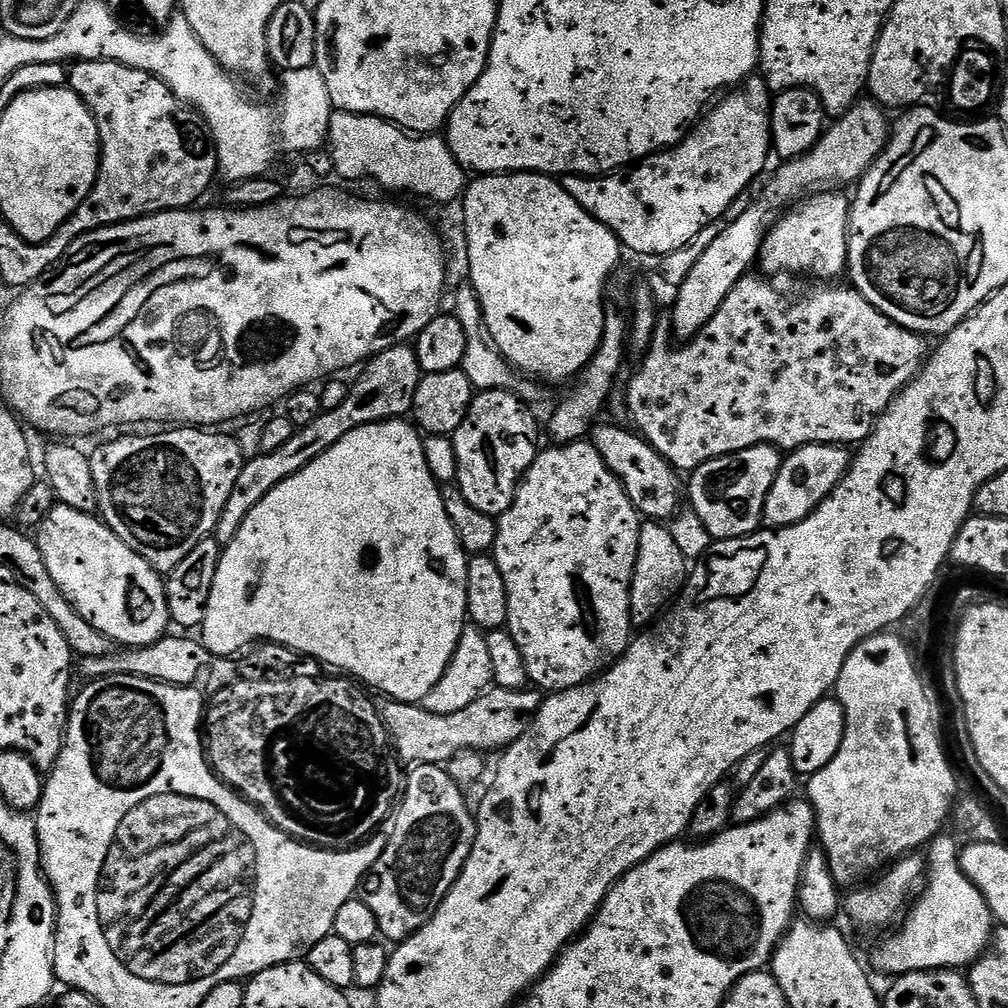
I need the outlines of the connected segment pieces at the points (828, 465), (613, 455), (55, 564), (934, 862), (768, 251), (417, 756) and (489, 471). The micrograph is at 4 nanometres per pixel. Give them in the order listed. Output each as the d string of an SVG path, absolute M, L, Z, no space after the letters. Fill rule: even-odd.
M807 444L789 451L783 457L774 486L770 486L770 494L766 494L763 523L775 530L805 520L840 485L849 463L849 449L839 444Z
M597 423L590 432L590 442L598 450L602 462L620 479L630 502L641 517L652 522L668 522L682 504L682 480L677 469L658 454L643 436L635 431L627 432L616 424Z
M57 503L55 510L40 524L38 543L50 578L58 582L62 594L66 594L78 614L82 614L94 630L106 634L117 645L129 648L145 647L165 637L170 617L161 573L152 568L146 558L130 550L103 519Z
M943 832L936 835L933 842L927 845L926 883L915 897L914 903L907 909L899 925L900 932L893 931L893 936L876 952L877 966L882 971L889 972L889 977L904 976L907 972L934 972L938 968L964 970L975 964L988 947L988 941L994 931L992 911L988 909L986 898L982 898L978 886L974 886L970 878L966 878L960 865L960 848L952 843L953 840L950 832Z
M820 190L793 203L765 234L759 267L764 267L768 274L803 274L820 282L843 277L848 266L850 219L850 200L844 194L840 190Z
M492 687L464 710L455 714L430 714L423 705L385 701L381 705L384 727L389 732L392 746L400 759L409 765L445 765L467 752L482 750L501 751L514 743L532 724L537 710L544 701L543 693L536 688L506 690Z
M506 388L476 392L472 397L472 406L469 408L462 426L458 426L458 430L453 432L450 437L454 446L454 454L458 458L455 483L462 490L466 502L470 502L470 506L474 506L474 510L482 510L482 514L487 516L498 518L503 512L510 510L524 473L536 460L538 449L541 447L541 421L539 424L535 414L523 403L527 404L515 391Z

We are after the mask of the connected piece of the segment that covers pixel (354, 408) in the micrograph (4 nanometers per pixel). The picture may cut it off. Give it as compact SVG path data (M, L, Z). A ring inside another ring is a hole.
M396 344L382 350L363 365L362 371L364 373L357 378L356 385L353 383L349 387L348 397L346 402L342 402L342 406L329 412L324 411L318 418L314 418L310 426L295 432L290 442L282 446L282 450L261 452L253 460L244 461L242 474L238 474L238 482L234 482L234 490L230 490L230 498L226 498L226 506L216 523L214 536L221 545L231 542L234 534L238 534L246 514L250 514L250 510L254 510L254 506L258 506L258 502L262 502L262 498L266 498L266 494L274 490L274 486L301 472L310 462L314 462L314 458L330 450L330 446L334 446L338 438L350 434L350 430L363 424L373 424L379 420L398 420L411 413L414 394L418 390L422 375L415 347Z

